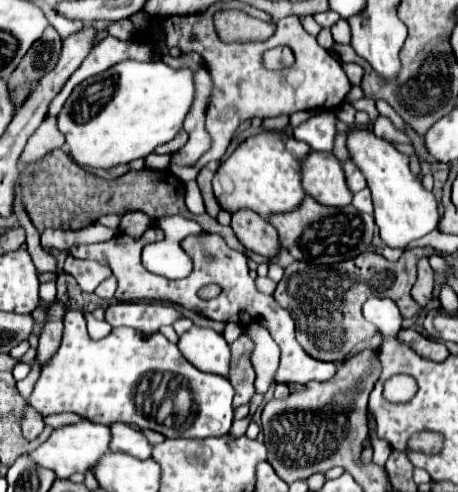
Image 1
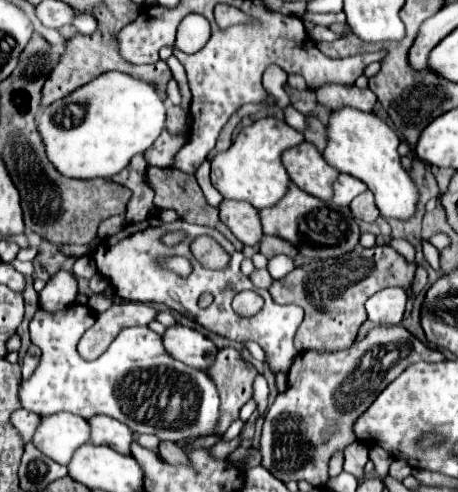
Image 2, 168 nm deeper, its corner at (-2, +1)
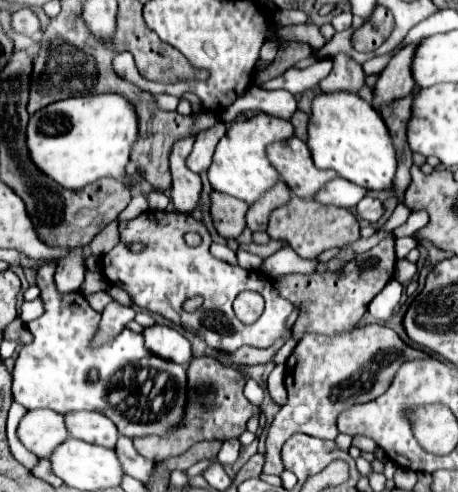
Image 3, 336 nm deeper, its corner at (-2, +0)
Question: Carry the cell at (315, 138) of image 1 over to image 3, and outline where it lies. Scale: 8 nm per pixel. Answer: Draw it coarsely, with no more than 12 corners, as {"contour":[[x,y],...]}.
{"contour":[[248,88],[220,116],[234,122],[244,110],[290,120],[296,100],[288,90]]}

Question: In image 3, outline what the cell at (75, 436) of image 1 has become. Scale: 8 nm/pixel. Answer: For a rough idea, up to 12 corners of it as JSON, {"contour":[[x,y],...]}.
{"contour":[[28,412],[18,438],[38,458],[68,440],[64,416]]}

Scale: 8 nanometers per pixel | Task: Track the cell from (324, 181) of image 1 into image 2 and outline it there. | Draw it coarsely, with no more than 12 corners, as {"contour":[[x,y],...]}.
{"contour":[[312,143],[282,153],[294,185],[322,201],[332,199],[338,171]]}

